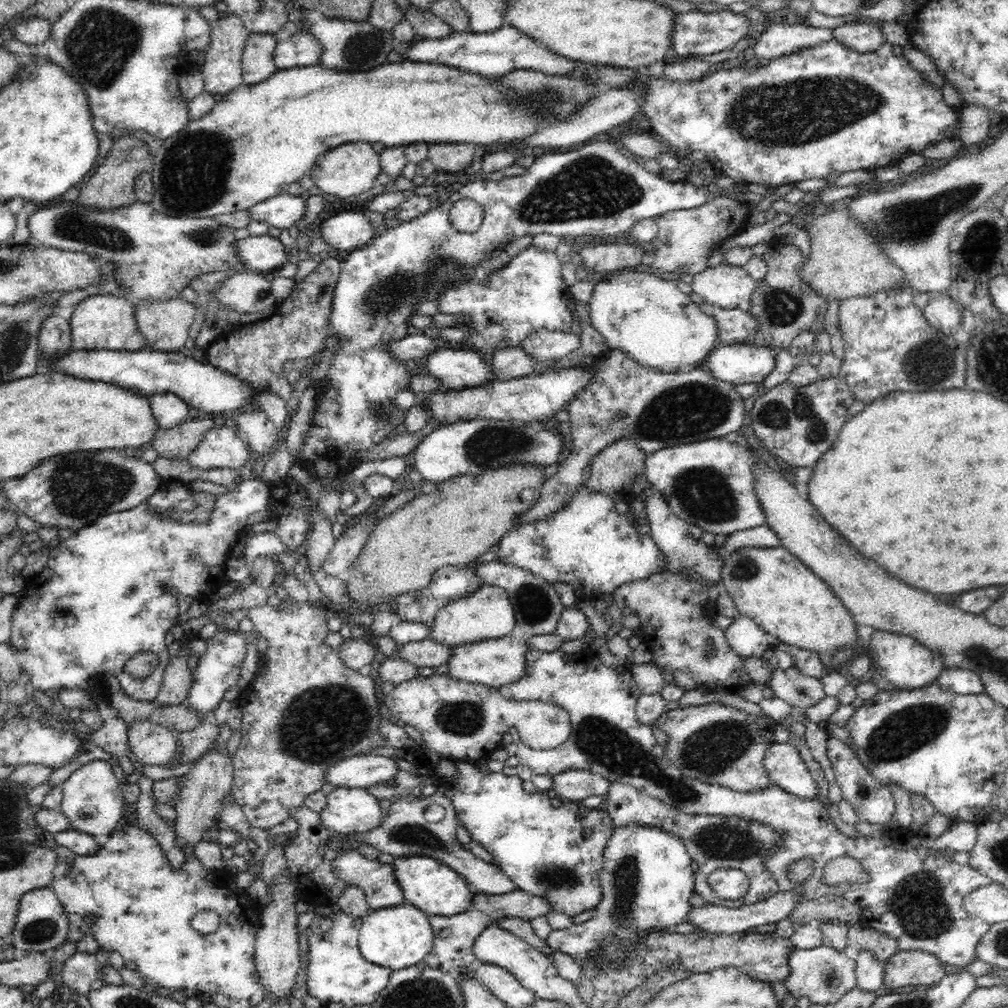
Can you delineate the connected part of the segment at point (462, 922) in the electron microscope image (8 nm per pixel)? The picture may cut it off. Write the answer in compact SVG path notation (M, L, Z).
M518 888L508 894L498 896L475 892L472 907L466 912L454 916L427 914L433 928L434 942L430 954L427 954L422 961L428 967L440 969L445 973L455 973L458 968L463 966L462 958L471 952L472 945L483 928L497 925L495 922L505 916L518 917L529 921L530 919L544 918L544 915L550 911L547 900L530 896L530 893L522 892Z

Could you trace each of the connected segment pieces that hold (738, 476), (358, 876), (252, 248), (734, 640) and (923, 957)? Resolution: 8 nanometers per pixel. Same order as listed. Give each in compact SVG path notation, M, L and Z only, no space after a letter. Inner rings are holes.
M726 437L658 449L645 458L642 474L651 486L658 490L662 498L666 499L671 512L687 523L699 526L703 531L731 535L741 530L762 526L768 520L765 517L764 507L761 506L758 491L754 489L758 482L756 480L758 470L754 466L754 478L752 478L750 452L744 448L738 448L736 442L732 443Z
M344 847L335 854L331 866L339 881L344 881L347 885L356 885L363 890L367 900L367 908L371 911L406 903L401 885L397 882L397 868L394 863L382 863L378 859L370 860L356 849Z
M267 234L240 238L236 247L241 252L243 268L252 268L264 274L276 273L286 262L290 262L286 247L278 238Z
M739 615L725 629L726 641L742 658L762 657L770 647L770 636L750 618Z
M921 950L896 952L885 962L883 986L885 988L902 988L916 986L932 988L946 976L944 963L934 954Z

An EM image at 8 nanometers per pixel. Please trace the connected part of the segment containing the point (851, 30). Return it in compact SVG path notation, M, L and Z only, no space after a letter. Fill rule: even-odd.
M852 21L832 29L833 38L859 53L872 53L886 41L876 24Z

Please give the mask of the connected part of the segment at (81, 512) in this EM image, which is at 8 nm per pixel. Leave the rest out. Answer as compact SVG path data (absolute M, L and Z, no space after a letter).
M76 450L66 456L56 456L52 460L45 460L36 465L30 472L3 484L3 495L8 498L13 507L26 513L40 526L53 526L54 528L70 528L72 531L80 530L94 522L104 514L125 511L138 506L152 494L157 493L166 482L155 470L153 463L146 463L138 456L126 457L122 451L112 450Z

